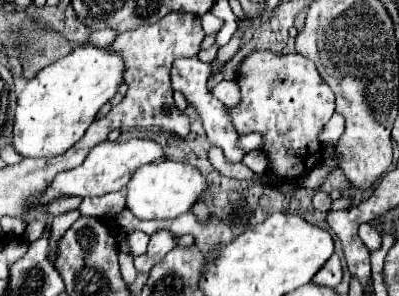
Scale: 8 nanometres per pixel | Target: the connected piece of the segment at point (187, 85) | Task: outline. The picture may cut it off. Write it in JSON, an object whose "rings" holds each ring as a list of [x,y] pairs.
{"rings":[[[235,32],[231,42],[227,46],[219,48],[216,59],[212,63],[201,62],[199,58],[179,58],[173,62],[173,68],[171,68],[171,82],[173,82],[173,88],[175,90],[181,90],[187,98],[187,102],[197,110],[197,114],[203,118],[203,126],[205,126],[205,132],[207,132],[207,138],[213,146],[219,146],[223,148],[225,156],[229,162],[241,162],[243,156],[247,154],[247,150],[243,150],[239,146],[239,134],[235,132],[233,124],[231,124],[231,118],[227,114],[227,108],[221,100],[217,100],[211,92],[207,92],[207,80],[209,80],[209,74],[211,74],[212,67],[216,63],[222,63],[228,61],[229,58],[233,58],[233,54],[237,52],[241,44],[241,32]]]}

